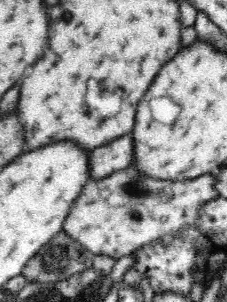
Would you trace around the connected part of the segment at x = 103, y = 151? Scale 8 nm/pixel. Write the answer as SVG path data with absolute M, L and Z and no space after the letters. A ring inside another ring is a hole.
M126 134L89 152L89 180L106 178L118 170L128 168L132 162L132 135Z

